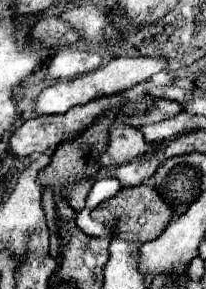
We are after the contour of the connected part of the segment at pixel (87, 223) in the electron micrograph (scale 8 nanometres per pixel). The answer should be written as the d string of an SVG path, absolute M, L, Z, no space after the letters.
M84 209L76 215L76 225L80 231L84 231L88 237L102 237L104 233L108 233L108 229L104 227L104 223L98 223L90 217L90 211Z

